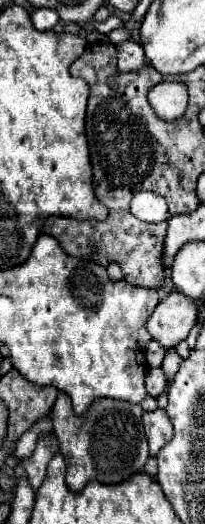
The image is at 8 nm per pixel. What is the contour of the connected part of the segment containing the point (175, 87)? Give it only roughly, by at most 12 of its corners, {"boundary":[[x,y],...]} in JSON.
{"boundary":[[157,83],[149,89],[153,111],[163,121],[187,109],[185,85]]}

